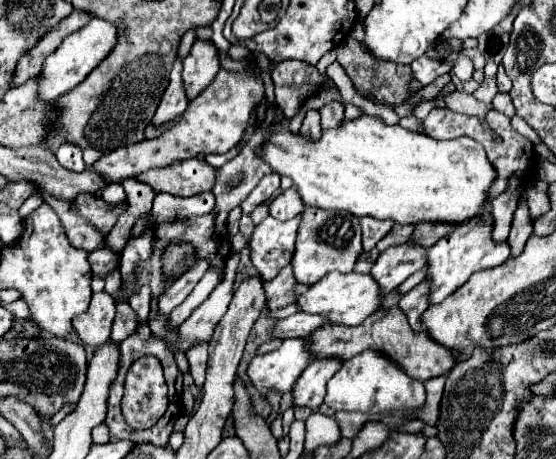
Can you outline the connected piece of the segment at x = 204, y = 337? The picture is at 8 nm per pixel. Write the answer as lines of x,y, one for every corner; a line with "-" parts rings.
234,252
228,258
224,280
214,288
214,292
208,296
208,300
202,306
198,306
188,320
182,322
182,326
178,330
178,340
168,344
170,352
180,350
186,354
188,348
198,346
198,344
208,344
212,340
214,328
220,322
220,318
226,314
228,304
232,300
232,284
234,284
238,260
240,260
238,252

